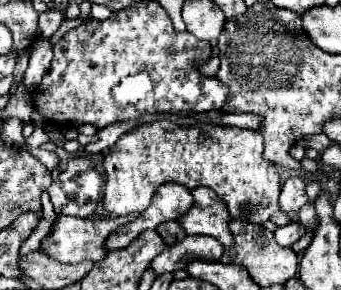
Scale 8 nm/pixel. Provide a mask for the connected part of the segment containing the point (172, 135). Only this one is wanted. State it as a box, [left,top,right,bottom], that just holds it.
[103,122,281,224]

